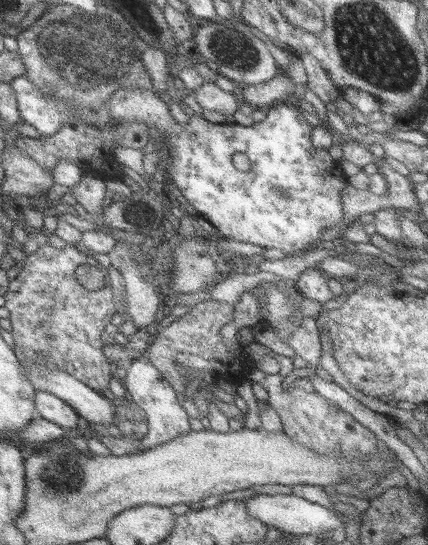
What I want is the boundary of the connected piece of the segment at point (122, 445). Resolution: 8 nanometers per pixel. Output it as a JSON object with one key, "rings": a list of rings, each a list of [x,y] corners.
{"rings":[[[145,356],[130,363],[126,367],[126,378],[122,381],[127,389],[126,395],[129,401],[139,406],[146,413],[148,419],[148,433],[141,439],[131,440],[127,436],[113,437],[106,433],[103,428],[92,427],[101,436],[101,441],[112,451],[115,456],[124,456],[127,454],[139,453],[158,445],[177,439],[180,435],[191,433],[191,417],[183,405],[179,403],[177,390],[171,386],[171,383],[161,374],[157,366],[151,364]]]}

